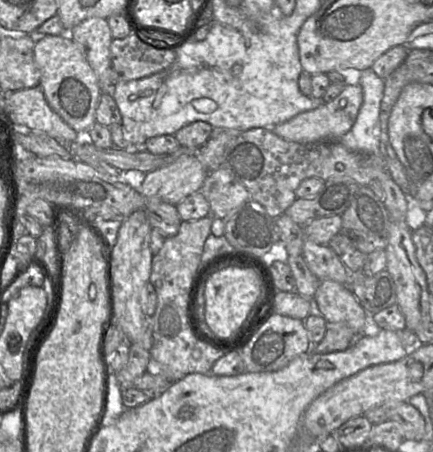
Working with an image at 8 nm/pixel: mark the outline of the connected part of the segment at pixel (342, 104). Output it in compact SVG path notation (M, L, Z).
M349 81L343 91L331 102L320 102L315 109L302 112L271 129L276 135L285 140L302 144L339 141L354 125L362 103L363 90L361 86L355 81Z

